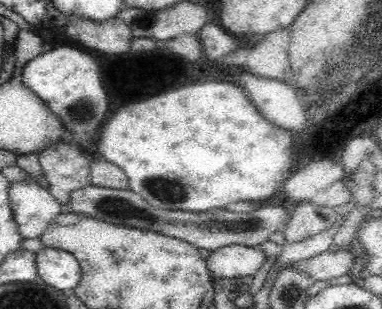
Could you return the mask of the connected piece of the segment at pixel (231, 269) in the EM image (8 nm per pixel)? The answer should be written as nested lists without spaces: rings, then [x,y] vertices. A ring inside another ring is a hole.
[[[230,245],[212,251],[206,265],[216,280],[232,281],[235,278],[254,276],[266,259],[264,250],[260,247]]]

